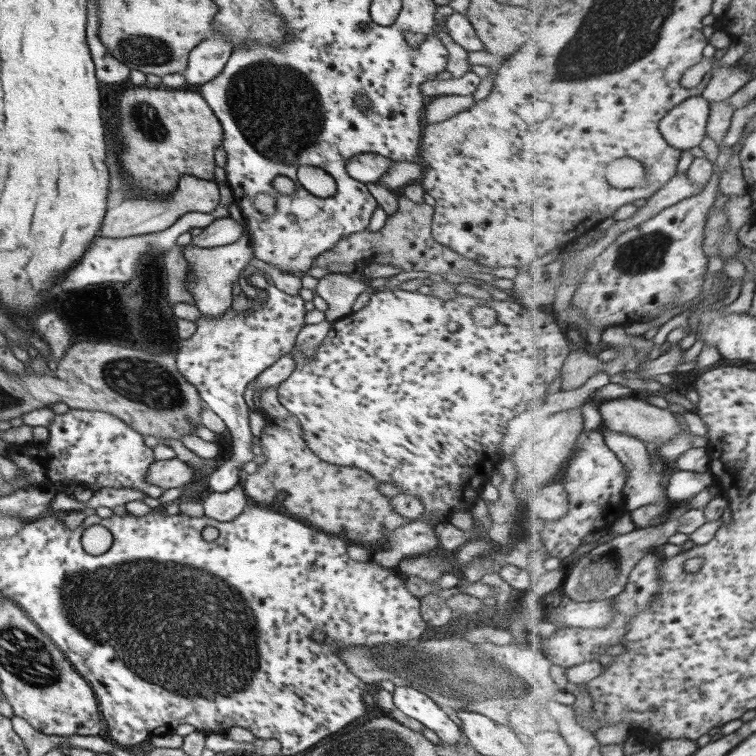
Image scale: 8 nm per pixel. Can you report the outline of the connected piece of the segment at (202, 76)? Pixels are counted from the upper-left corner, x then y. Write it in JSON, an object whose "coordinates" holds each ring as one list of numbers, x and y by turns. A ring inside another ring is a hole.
{"coordinates":[[213,31,213,35,202,42,199,42,191,51,188,57,188,66,180,73,187,80,189,89,197,89,205,82,210,82,222,72,224,65,233,53,233,44,218,31]]}

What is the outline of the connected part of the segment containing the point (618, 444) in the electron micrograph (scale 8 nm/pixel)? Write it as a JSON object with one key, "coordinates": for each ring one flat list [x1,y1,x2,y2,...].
{"coordinates":[[610,428,604,432,608,446,618,454,628,468,627,508,630,512,643,506,660,502,664,498,662,477,665,473,654,471,654,460,641,438]]}

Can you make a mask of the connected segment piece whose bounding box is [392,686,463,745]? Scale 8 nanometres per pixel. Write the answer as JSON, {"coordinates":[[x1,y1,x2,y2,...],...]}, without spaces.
{"coordinates":[[397,686,392,696,396,709,433,730,443,743,455,745,461,740,461,728,427,694,409,686]]}

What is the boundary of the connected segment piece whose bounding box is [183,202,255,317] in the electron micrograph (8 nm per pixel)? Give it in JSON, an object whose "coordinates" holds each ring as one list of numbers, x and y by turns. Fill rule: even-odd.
{"coordinates":[[233,202,228,206,228,210,232,220,243,225,242,234,236,242,212,248,200,248,194,245,183,246,183,257,187,260,187,264,191,266,191,274,195,276,195,279,189,282,187,288,193,295,198,310,207,317,219,317,231,307,232,286,234,286,234,282,238,281,238,276,245,270,247,264,255,257,255,248,247,228,244,227,247,222,240,207]]}

